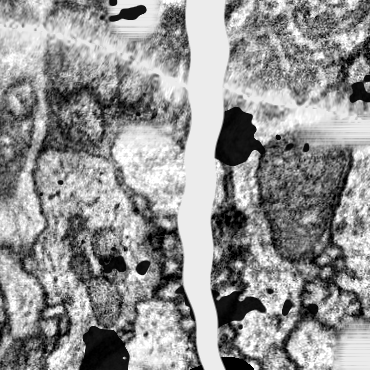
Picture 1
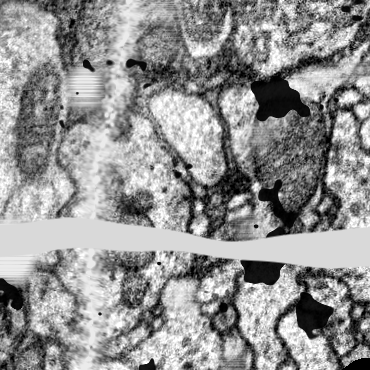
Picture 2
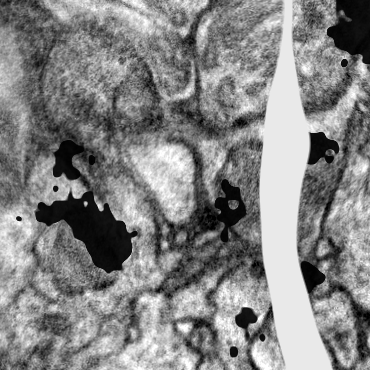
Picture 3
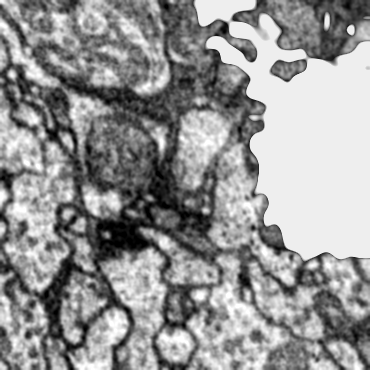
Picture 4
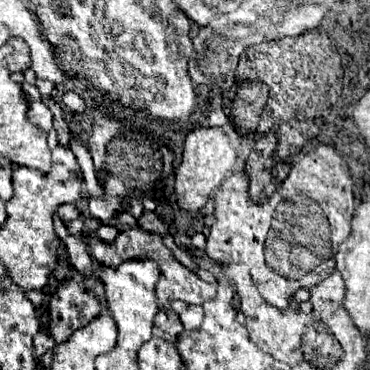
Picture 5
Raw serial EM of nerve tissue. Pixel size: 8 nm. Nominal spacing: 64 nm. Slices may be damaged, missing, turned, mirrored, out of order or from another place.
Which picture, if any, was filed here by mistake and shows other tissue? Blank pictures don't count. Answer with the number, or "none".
none

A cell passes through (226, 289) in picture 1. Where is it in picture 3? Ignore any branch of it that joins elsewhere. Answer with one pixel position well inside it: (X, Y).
(193, 302)

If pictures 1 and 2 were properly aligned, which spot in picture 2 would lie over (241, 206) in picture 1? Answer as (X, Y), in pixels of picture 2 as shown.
(240, 171)

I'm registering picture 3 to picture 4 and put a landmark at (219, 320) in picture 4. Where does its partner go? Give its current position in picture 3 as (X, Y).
(167, 356)

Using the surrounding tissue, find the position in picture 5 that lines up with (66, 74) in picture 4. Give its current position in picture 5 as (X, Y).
(86, 77)

